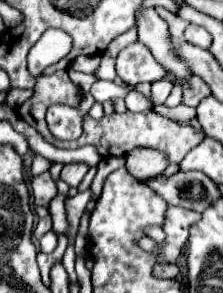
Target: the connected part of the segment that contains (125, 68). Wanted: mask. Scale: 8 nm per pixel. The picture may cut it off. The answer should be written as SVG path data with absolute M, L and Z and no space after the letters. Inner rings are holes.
M132 43L118 53L116 73L128 85L138 85L144 81L152 83L152 81L166 77L160 63L156 63L156 59L152 59L152 53L142 43Z

